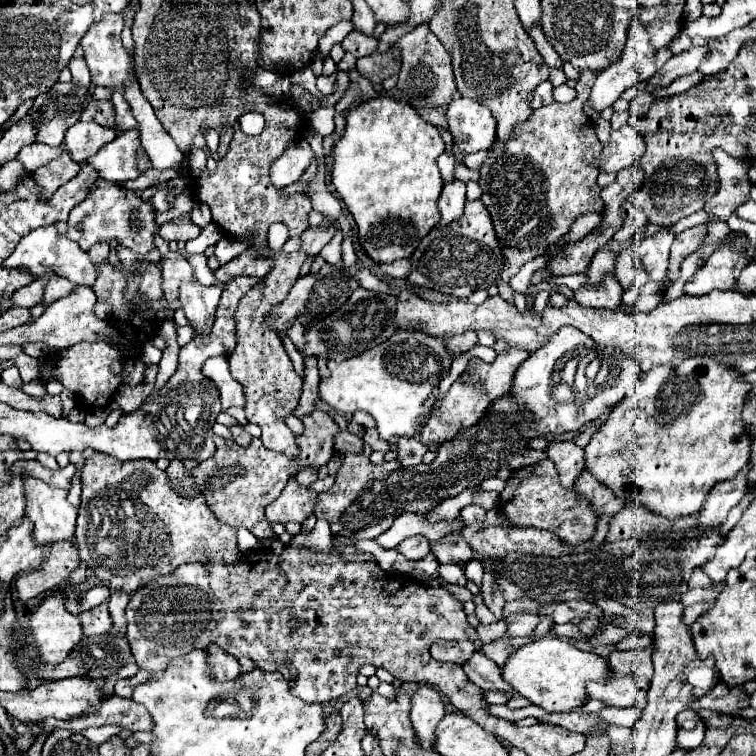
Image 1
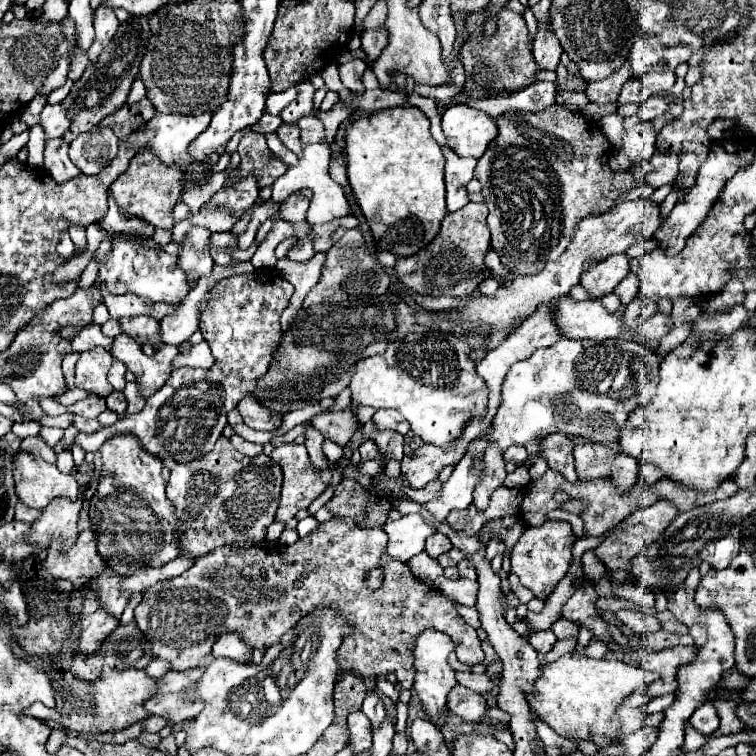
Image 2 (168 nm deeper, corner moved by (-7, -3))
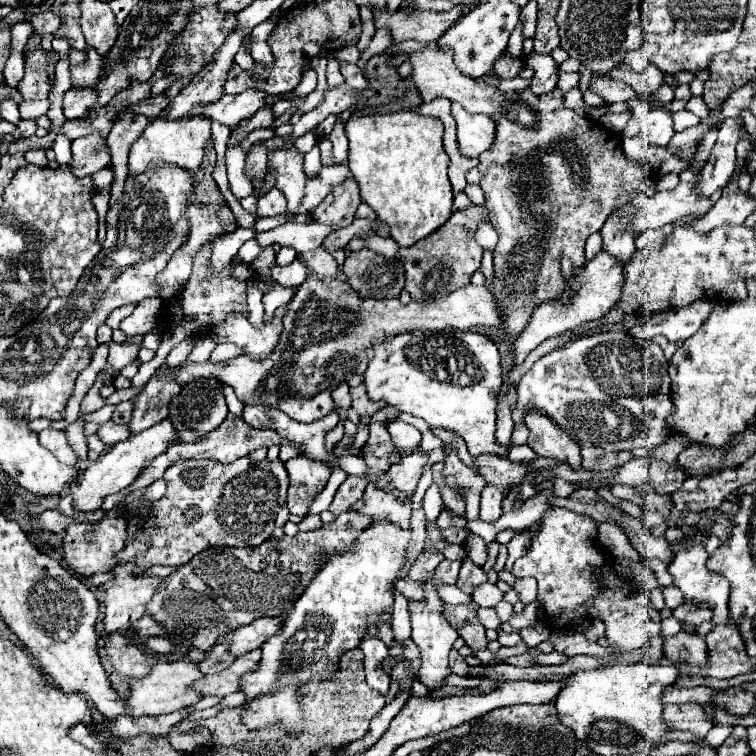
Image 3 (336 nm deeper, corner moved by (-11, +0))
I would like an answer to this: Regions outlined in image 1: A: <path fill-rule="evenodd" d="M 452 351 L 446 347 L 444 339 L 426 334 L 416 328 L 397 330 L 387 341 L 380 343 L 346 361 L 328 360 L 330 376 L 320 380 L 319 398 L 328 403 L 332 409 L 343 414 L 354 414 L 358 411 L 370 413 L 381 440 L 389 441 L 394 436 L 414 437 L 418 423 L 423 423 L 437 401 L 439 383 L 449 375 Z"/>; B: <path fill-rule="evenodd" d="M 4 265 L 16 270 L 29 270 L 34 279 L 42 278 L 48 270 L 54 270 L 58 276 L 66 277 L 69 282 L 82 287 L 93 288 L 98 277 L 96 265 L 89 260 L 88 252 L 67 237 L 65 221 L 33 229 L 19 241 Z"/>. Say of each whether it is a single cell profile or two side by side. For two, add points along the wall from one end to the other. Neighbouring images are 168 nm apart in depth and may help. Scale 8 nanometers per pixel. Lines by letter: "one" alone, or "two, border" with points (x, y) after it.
A: one
B: one

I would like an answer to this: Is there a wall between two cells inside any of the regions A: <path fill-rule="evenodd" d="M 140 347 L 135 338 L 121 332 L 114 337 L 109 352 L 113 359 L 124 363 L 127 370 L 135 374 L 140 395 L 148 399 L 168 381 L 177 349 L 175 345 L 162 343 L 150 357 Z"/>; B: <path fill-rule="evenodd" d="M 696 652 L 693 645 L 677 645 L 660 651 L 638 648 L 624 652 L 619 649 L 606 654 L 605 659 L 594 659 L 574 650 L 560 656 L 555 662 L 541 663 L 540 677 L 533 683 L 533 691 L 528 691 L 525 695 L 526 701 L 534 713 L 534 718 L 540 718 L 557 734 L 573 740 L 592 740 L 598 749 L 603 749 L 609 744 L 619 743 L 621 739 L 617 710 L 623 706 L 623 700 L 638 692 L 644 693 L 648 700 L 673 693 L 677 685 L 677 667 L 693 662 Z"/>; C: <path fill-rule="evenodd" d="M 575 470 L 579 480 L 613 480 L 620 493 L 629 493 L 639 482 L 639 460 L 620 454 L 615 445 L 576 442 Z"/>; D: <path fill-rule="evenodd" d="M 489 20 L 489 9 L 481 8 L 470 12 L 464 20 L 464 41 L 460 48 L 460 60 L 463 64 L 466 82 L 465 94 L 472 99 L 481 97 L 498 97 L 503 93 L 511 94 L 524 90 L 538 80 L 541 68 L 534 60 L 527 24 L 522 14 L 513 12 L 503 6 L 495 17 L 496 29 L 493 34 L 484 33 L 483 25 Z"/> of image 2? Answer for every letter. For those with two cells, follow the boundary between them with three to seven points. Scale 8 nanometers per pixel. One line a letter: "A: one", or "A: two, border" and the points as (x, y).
A: one
B: two, border (605, 659), (616, 659), (653, 671), (657, 676), (642, 691)
C: one
D: one

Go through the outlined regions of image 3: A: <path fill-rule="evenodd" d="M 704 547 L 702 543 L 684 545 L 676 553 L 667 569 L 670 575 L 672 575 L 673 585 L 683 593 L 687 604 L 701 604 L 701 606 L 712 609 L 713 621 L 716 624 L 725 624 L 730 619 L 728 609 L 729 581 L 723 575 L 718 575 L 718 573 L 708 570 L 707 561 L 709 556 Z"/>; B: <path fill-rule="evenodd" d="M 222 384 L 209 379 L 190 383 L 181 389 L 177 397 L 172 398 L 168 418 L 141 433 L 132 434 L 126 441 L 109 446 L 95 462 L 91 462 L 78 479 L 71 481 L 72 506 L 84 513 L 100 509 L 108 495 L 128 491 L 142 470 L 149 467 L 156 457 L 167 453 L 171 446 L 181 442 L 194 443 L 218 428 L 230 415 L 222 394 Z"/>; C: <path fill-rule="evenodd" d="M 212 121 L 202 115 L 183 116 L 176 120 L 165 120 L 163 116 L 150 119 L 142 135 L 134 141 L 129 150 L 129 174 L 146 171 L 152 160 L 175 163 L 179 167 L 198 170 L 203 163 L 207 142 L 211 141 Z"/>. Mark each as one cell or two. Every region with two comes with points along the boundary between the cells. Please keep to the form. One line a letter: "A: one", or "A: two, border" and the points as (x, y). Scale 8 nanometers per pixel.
A: one
B: two, border (168, 417), (178, 433), (178, 440), (180, 442)
C: one

